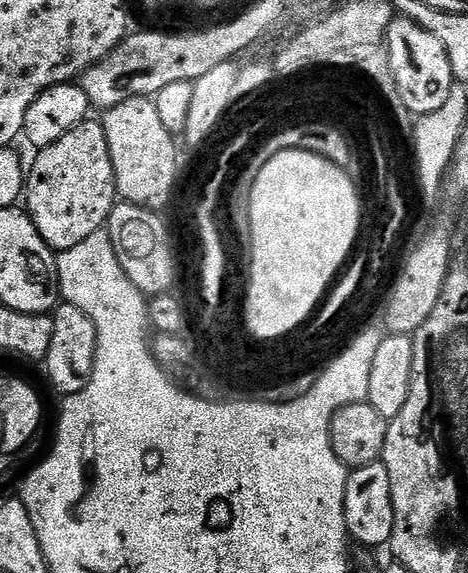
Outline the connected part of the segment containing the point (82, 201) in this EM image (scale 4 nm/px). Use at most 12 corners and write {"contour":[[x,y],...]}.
{"contour":[[98,119],[34,153],[25,207],[58,254],[117,203]]}

